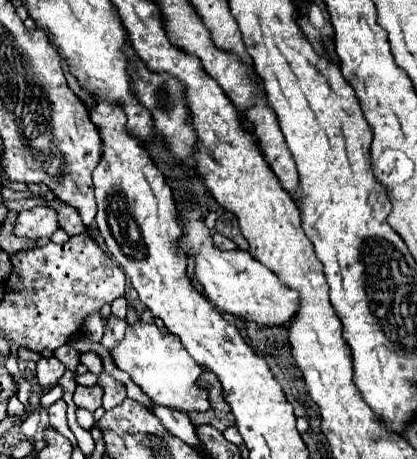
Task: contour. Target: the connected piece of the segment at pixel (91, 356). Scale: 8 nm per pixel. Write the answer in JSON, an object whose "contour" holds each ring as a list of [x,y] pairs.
{"contour":[[[86,352],[80,354],[80,363],[85,365],[90,372],[99,374],[104,369],[100,357],[93,352]]]}

